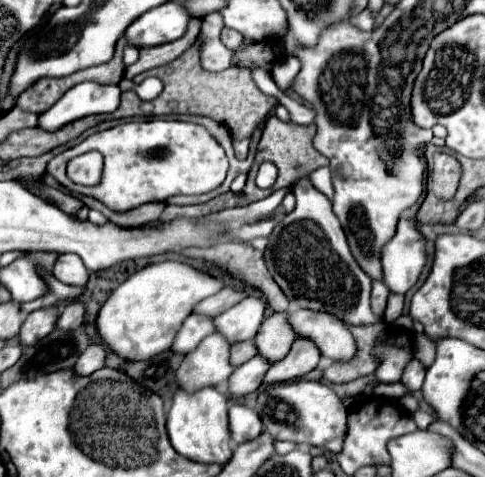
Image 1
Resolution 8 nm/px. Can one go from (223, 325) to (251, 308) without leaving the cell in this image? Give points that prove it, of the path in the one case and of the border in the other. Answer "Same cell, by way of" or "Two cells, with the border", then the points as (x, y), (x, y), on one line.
Same cell, by way of (234, 316)

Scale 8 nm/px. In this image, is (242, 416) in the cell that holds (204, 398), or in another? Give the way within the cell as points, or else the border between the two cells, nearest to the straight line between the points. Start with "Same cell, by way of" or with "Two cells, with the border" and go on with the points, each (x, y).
Two cells, with the border (231, 403), (228, 412), (228, 418), (229, 429), (231, 430), (232, 444), (234, 446)

